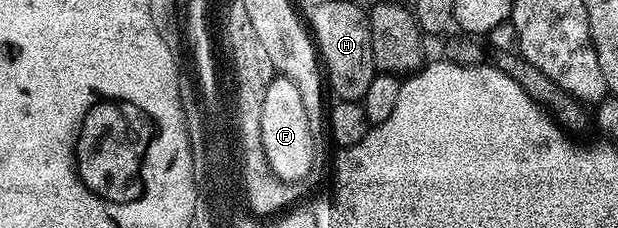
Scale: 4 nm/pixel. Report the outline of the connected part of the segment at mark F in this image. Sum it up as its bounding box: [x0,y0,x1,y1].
[261,76,315,183]

